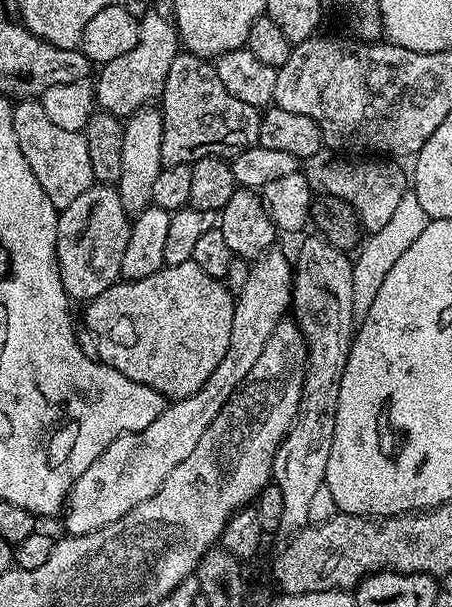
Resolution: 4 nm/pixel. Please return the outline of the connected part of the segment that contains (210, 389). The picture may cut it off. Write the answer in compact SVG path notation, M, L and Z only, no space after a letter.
M268 251L251 263L248 283L234 301L230 345L224 358L220 358L220 366L212 370L208 382L204 382L196 394L167 403L164 414L160 414L156 422L144 426L144 430L116 438L116 442L112 442L112 446L108 446L108 450L104 450L104 454L100 454L80 478L76 478L64 505L65 531L69 535L90 534L116 522L116 518L124 518L128 510L152 498L152 494L160 490L164 478L168 478L168 474L172 474L172 470L196 450L196 442L204 438L204 430L212 426L216 414L224 410L228 398L232 398L244 378L248 378L248 370L256 366L264 342L272 338L272 330L276 330L291 307L292 260L278 251Z

